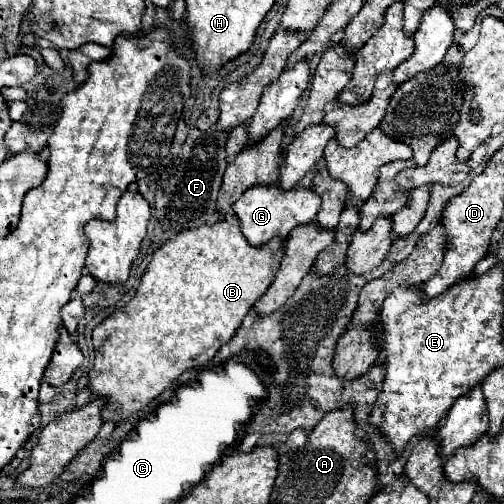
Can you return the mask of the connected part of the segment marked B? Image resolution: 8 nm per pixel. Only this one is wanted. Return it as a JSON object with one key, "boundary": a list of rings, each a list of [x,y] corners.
{"boundary":[[[232,216],[212,226],[184,230],[160,246],[134,298],[92,332],[96,360],[86,388],[94,398],[106,402],[102,408],[104,422],[128,420],[188,368],[204,368],[272,284],[284,256],[284,244],[284,240],[276,240],[276,244],[252,248]]]}

